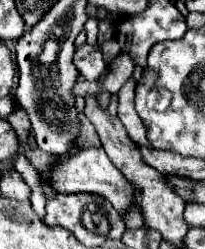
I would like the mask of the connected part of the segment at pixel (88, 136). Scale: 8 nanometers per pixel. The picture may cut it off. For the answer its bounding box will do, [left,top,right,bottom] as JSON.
[78,114,100,148]

